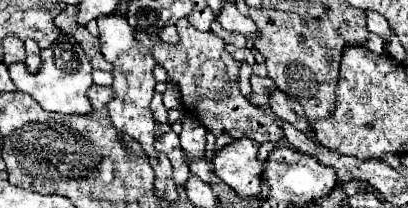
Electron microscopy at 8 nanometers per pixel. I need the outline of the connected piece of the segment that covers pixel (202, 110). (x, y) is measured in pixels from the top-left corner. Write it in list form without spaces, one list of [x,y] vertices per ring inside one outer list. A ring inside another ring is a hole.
[[[186,18],[176,22],[178,28],[178,44],[166,44],[156,34],[136,32],[136,39],[140,41],[156,58],[156,62],[166,68],[170,80],[174,80],[182,92],[184,112],[198,118],[202,126],[214,136],[226,132],[234,140],[238,138],[252,138],[258,144],[282,140],[282,128],[276,124],[276,116],[268,114],[264,108],[252,106],[238,88],[239,64],[224,50],[224,40],[214,32],[200,32],[194,30]]]

